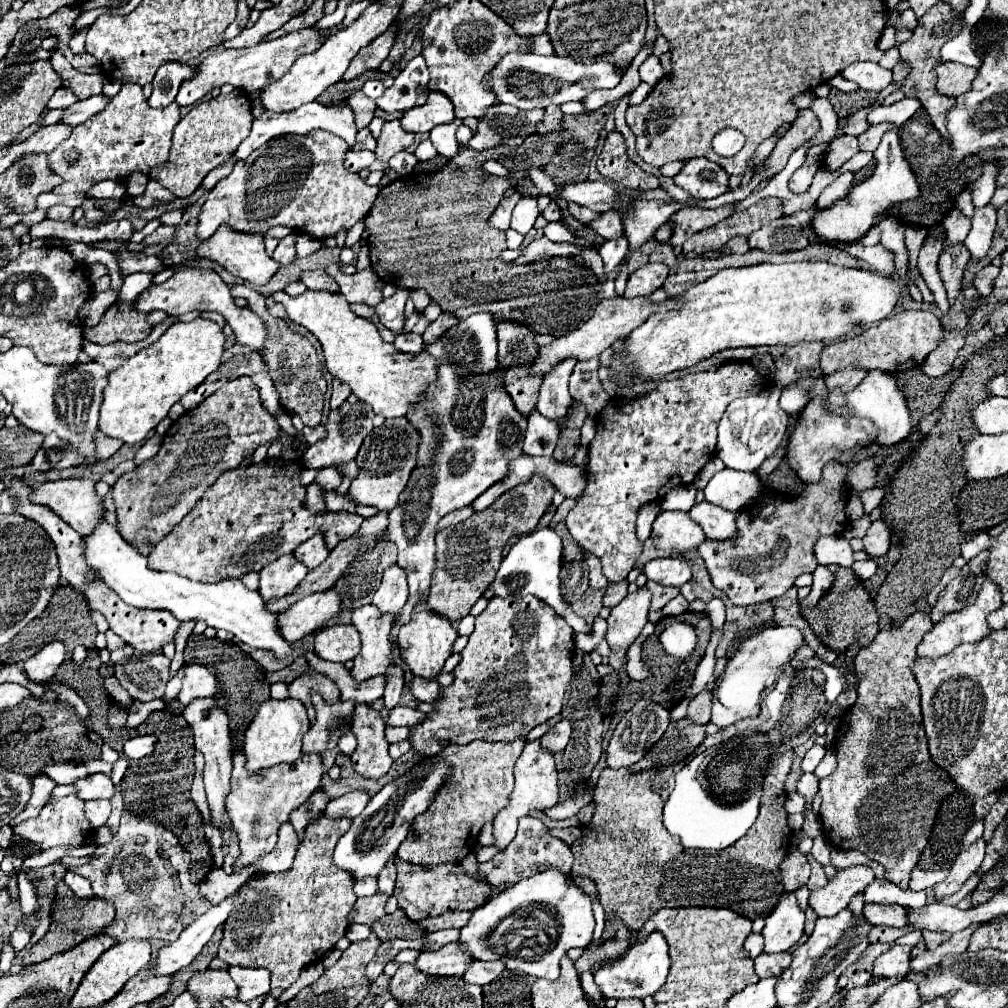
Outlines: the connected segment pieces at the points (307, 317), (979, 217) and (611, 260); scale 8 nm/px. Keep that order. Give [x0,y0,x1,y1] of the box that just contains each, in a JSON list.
[[271,290,438,418],[964,206,996,266],[598,234,628,272]]

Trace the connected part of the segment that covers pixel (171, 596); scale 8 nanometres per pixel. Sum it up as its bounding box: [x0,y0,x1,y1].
[84,522,292,658]

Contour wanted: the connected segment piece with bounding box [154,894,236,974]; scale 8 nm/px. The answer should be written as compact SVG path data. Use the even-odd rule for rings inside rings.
M236 894L228 896L222 904L212 906L206 914L202 914L188 928L184 928L184 932L180 934L176 942L160 948L154 972L156 974L176 974L180 968L186 968L200 954L206 942L212 938L214 930L226 922L232 910L234 896Z

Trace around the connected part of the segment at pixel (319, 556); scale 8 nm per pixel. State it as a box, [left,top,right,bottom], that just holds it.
[294,536,328,570]

